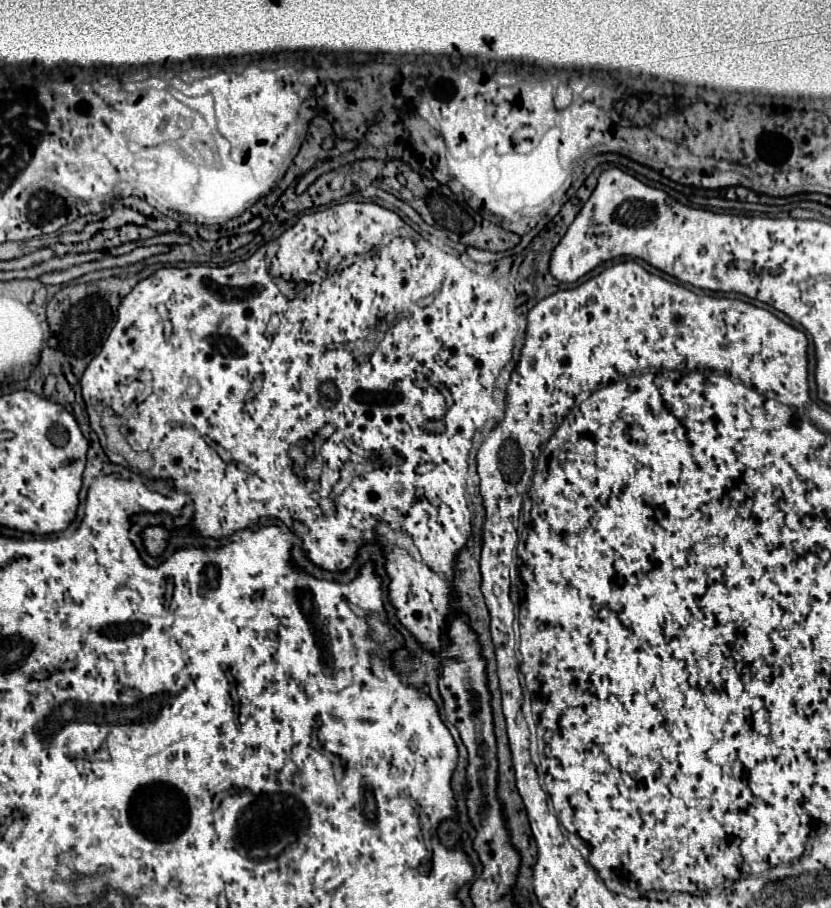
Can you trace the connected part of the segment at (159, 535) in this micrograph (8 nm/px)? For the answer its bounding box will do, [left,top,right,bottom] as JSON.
[143,525,169,555]

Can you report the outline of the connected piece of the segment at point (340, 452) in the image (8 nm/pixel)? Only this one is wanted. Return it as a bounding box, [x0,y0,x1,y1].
[320,429,352,470]

